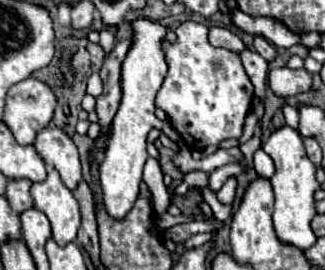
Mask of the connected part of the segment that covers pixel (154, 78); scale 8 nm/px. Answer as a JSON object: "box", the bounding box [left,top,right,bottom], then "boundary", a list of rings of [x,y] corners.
{"box":[98,19,181,221],"boundary":[[[136,19],[132,25],[134,25],[134,43],[122,63],[122,103],[112,121],[112,133],[98,167],[102,203],[106,213],[116,221],[128,215],[128,211],[132,209],[132,205],[140,195],[142,169],[148,159],[146,151],[148,131],[158,127],[175,143],[181,141],[181,137],[168,121],[158,121],[154,115],[154,99],[164,81],[164,73],[168,73],[168,65],[164,61],[164,45],[162,45],[162,39],[166,37],[166,27],[148,19]]]}

